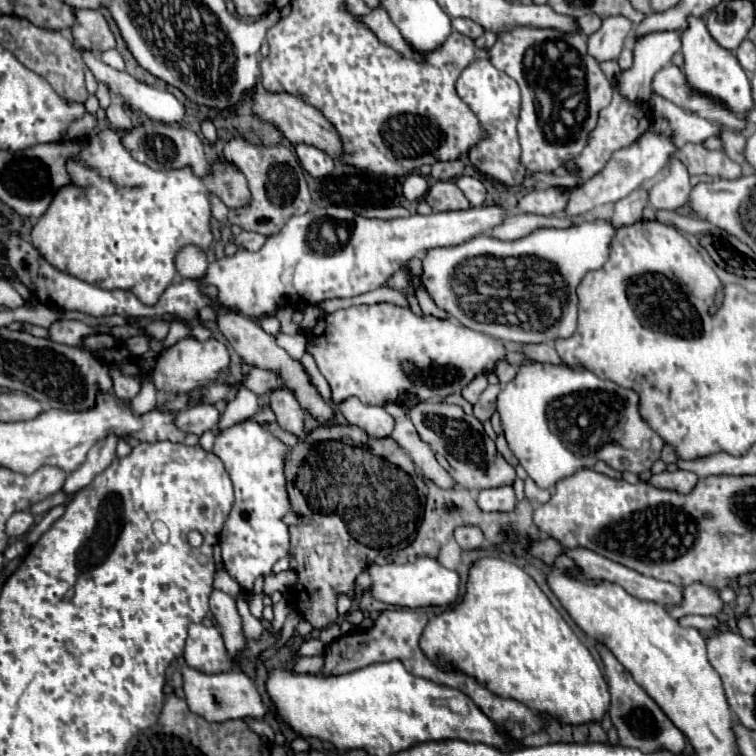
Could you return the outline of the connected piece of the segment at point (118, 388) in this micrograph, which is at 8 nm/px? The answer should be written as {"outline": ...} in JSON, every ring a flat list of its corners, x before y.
{"outline":[[110,367,110,377,114,383,114,387,112,387,114,395,124,401,130,401,140,391,140,379,124,375,118,367]]}

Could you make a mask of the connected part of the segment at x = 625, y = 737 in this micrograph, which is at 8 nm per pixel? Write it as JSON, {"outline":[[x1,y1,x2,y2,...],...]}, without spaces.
{"outline":[[596,643,596,649,606,669,610,687,610,719,618,729,620,745,644,749,646,753,650,753,652,749,668,749,672,753,682,753,686,745,682,731,666,717,666,713,658,707,658,703,634,681,630,671,626,671,624,665,602,643]]}

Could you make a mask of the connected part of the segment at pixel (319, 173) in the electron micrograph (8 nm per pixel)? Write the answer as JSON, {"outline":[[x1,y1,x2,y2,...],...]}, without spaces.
{"outline":[[306,143,296,145,296,155,312,177,324,177,334,169,334,159,322,149,316,149,312,145,306,145]]}

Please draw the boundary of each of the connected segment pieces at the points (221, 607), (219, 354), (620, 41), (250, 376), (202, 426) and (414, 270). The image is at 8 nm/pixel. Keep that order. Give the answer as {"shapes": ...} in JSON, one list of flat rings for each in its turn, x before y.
{"shapes":[[[212,589,212,593,210,593,210,611,212,611,214,619,218,621,218,627,224,635,228,653,230,655,240,655,244,645,246,645,246,637,242,633,242,619,238,615,236,601,232,597,228,597,226,593,222,593,218,589]],[[184,337,174,347,168,347,164,351,164,355,158,355,158,361,152,369,150,379,156,385,156,389,164,391,166,395,190,393,194,389,200,389,200,387,206,387,206,385,218,381,220,375,228,369,228,361,230,361,228,351,220,341,216,341,216,339,196,341,192,337]],[[606,17,602,27,588,37,588,53,598,61,618,59,630,31,632,21,626,17]],[[250,369,242,381,238,383,238,387,246,387,250,391,254,391,256,395,268,395,274,389,284,387,282,381,278,379,278,375,274,375,272,371,264,371,264,369]],[[208,403,188,407,188,409,180,411,176,417,176,425,180,425,180,429,184,429,184,433,196,433,196,435,216,429,218,421,220,421,218,409]],[[412,259,406,263,404,269,396,271,388,281,386,287,396,289,400,293,414,295,416,289,422,285,422,259]]]}

